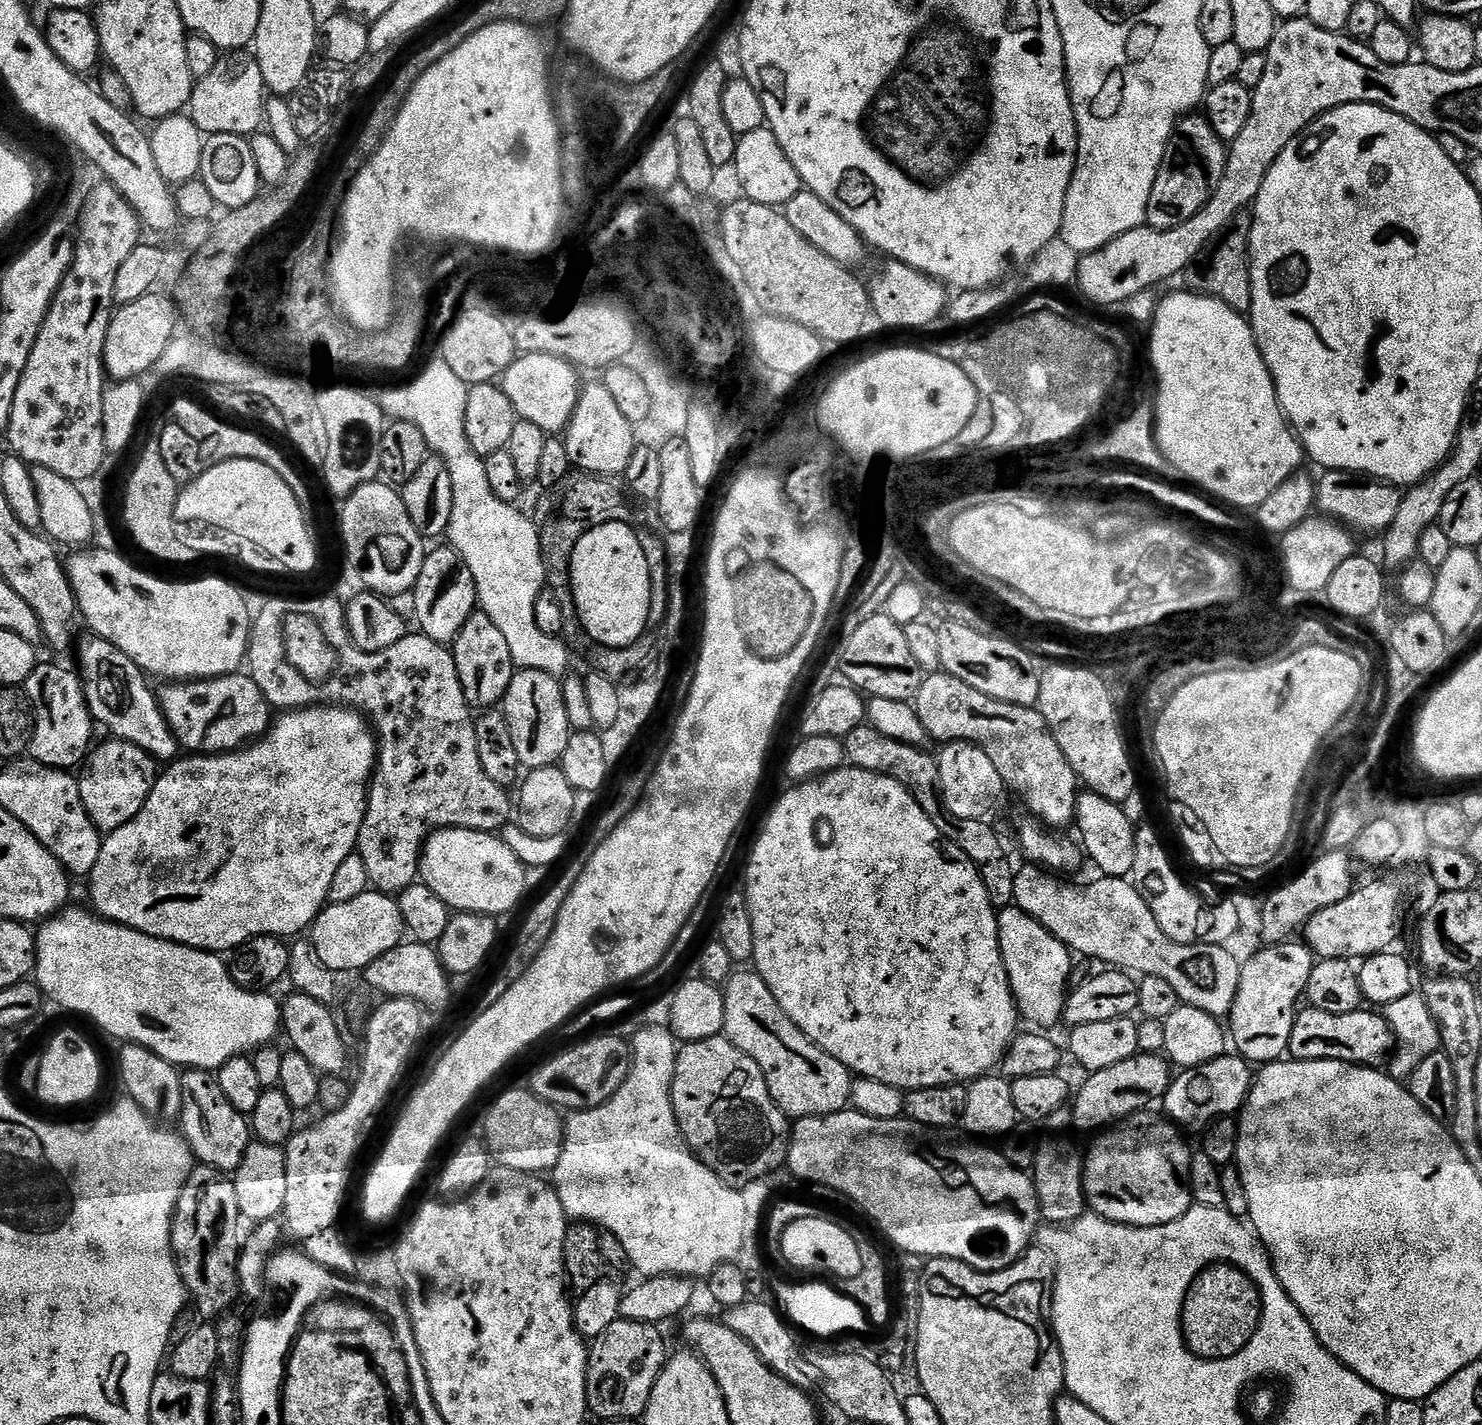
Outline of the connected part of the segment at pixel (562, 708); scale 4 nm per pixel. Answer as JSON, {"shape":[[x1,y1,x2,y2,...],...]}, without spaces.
{"shape":[[519,669,506,690,502,711,510,726,514,750,518,750,518,758,525,769,551,768,559,761,566,750,570,727,561,681,557,677,542,670]]}

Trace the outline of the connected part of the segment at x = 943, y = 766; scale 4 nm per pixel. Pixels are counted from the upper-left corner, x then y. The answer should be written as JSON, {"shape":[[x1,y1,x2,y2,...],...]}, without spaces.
{"shape":[[953,740,945,743,942,752,937,755,939,762,939,784,941,796,948,812,963,821,978,821,988,817,1000,804,1006,794,1004,779,994,762,981,747,965,740]]}

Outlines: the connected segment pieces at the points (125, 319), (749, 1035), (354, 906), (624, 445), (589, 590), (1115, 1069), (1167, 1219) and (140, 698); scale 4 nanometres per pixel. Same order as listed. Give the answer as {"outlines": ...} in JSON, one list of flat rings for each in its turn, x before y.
{"outlines":[[[149,294,138,298,138,302,121,304,113,311,104,347,104,370,113,381,135,380,143,377,143,372,151,373,177,335,177,305,171,299,168,301,166,297,156,295]],[[736,970,722,988,724,994,723,1035,742,1054,754,1058,766,1078,766,1086,784,1115,793,1121,807,1116,829,1116,843,1112,852,1103,853,1073,826,1050,822,1050,778,1006,770,986,755,970]],[[375,890,358,894,351,902,328,904,316,915,310,929,313,954,322,966,335,974,359,973,368,968,374,958,382,958,382,954,397,948,405,936,399,903,391,895]],[[596,382,583,389,580,393,580,400,576,404,576,409,572,415,572,420,562,436,566,446,566,454,570,458,573,466,584,474,591,474,594,477,616,478,616,475,627,473,630,466,630,458,636,453,638,447,637,429,627,420,626,415,622,414,618,405,614,402,613,395,610,394,603,382]],[[608,518,604,523,589,527,574,547,573,560,569,574,572,579,573,601,577,608,577,617,586,634,597,645,610,648,630,647,638,642,644,632,649,631,651,578,649,563,642,550,639,534,635,527,623,524,619,518]],[[1140,1052,1126,1058,1126,1062,1117,1062,1106,1070,1098,1070,1083,1077,1084,1085,1075,1089,1070,1104,1072,1113,1071,1127,1080,1132,1103,1133,1111,1129,1119,1120,1143,1110,1147,1104,1163,1101,1174,1079,1174,1068,1163,1055,1154,1052]],[[1171,1123,1156,1124,1141,1140,1123,1136,1120,1130,1108,1130,1084,1161,1084,1199,1095,1215,1131,1228,1166,1226,1192,1207,1192,1189,1188,1186,1192,1152,1184,1145]],[[88,634,88,637,80,644,78,675,84,685,84,696,88,699,88,709,92,711,92,719,99,727,101,724,115,739,130,742,138,746,138,750,146,750,146,754,150,754,157,762,172,762,177,759,181,751,180,741,168,727,160,709,157,693,148,685,149,677,134,662,130,662,130,658,126,658,126,654,118,650,118,646,101,640,95,634]]]}

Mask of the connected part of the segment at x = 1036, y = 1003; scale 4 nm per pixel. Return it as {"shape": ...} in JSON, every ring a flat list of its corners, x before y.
{"shape":[[1009,906,999,909,996,917,998,922,998,938,1000,939,1000,949,1002,950,1002,962,1006,966,1008,981,1012,987,1012,996,1016,1000,1016,1007,1019,1015,1029,1020,1029,1025,1040,1030,1052,1030,1057,1023,1061,1023,1064,1015,1064,1001,1070,991,1068,979,1072,976,1073,953,1067,944,1063,944,1054,934,1050,934,1034,918,1027,916,1022,909]]}

